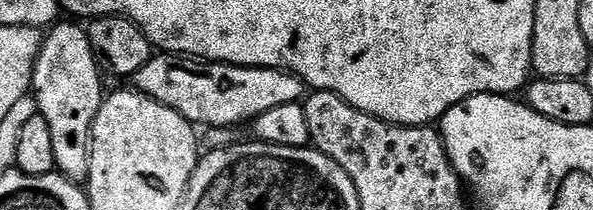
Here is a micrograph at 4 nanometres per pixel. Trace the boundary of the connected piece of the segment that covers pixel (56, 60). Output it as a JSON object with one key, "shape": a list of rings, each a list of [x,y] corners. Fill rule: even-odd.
{"shape":[[[62,20],[43,37],[42,50],[38,53],[34,69],[32,95],[38,102],[38,113],[44,116],[44,120],[48,120],[48,128],[52,128],[52,152],[56,156],[57,169],[71,182],[79,184],[85,183],[90,176],[90,130],[94,127],[104,97],[98,70],[100,71],[100,63],[92,52],[90,35],[83,27],[81,30],[80,27]]]}

